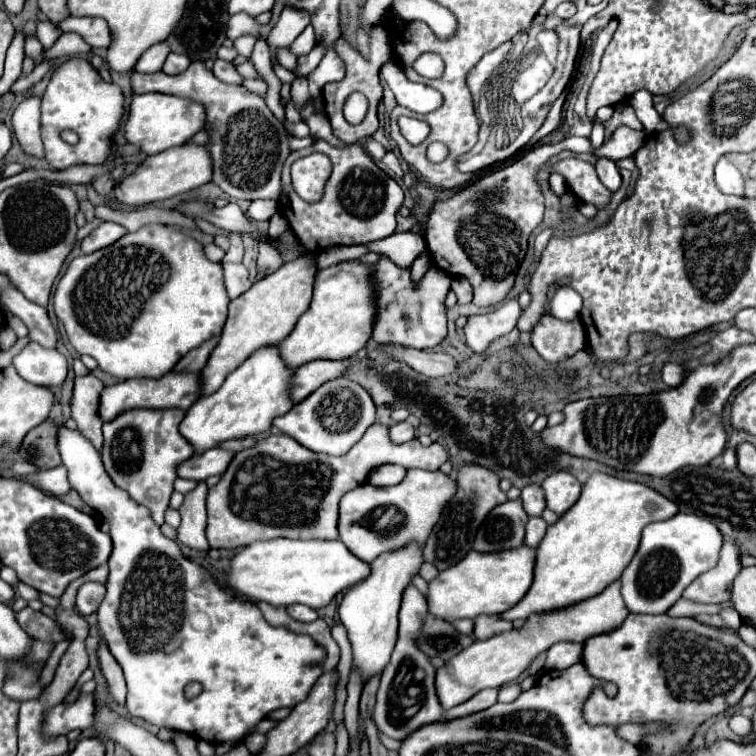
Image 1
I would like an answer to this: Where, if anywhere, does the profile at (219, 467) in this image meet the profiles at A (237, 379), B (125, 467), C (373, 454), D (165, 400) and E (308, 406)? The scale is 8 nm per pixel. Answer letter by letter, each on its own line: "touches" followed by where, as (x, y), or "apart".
A: touches (205, 450)
B: touches (180, 463)
C: touches (228, 464)
D: apart
E: apart

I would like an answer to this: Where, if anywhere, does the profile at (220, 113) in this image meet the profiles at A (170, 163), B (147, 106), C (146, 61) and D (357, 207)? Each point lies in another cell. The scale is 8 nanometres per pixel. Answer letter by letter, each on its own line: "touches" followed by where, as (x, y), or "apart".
A: touches (211, 160)
B: touches (179, 96)
C: touches (145, 72)
D: touches (281, 176)

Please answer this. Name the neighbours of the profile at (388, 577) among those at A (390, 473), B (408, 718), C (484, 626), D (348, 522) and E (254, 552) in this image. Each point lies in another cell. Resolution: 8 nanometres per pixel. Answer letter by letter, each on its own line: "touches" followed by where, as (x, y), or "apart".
A: apart
B: touches (397, 627)
C: apart
D: touches (397, 548)
E: touches (361, 580)

